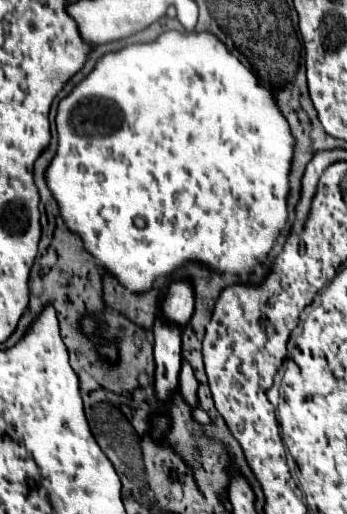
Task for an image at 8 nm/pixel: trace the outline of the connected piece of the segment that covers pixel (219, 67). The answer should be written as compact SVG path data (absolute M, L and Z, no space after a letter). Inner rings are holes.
M175 30L163 32L155 42L131 44L131 46L121 48L119 52L109 52L109 54L101 56L99 62L95 64L95 68L69 92L69 96L65 96L59 102L57 118L55 118L59 144L57 144L57 152L51 160L51 164L45 170L45 182L47 182L55 202L59 206L59 214L61 214L65 226L69 228L69 232L79 236L79 240L83 242L83 250L113 280L117 280L123 288L127 288L131 292L147 292L153 286L155 278L171 276L173 272L185 268L187 262L201 264L209 272L229 272L229 274L237 274L237 276L251 274L269 256L269 252L275 246L275 240L279 238L281 230L287 224L287 218L289 218L289 206L287 206L289 174L291 174L291 162L293 162L297 140L291 132L287 118L283 116L283 112L279 108L275 94L269 88L265 88L259 82L259 78L255 76L255 72L251 72L247 66L243 66L229 52L227 46L225 48L223 46L225 44L211 32L191 32L191 34L189 32L175 32ZM195 234L199 236L197 246L205 248L205 260L203 258L199 258L199 260L189 258L189 236L195 236Z

